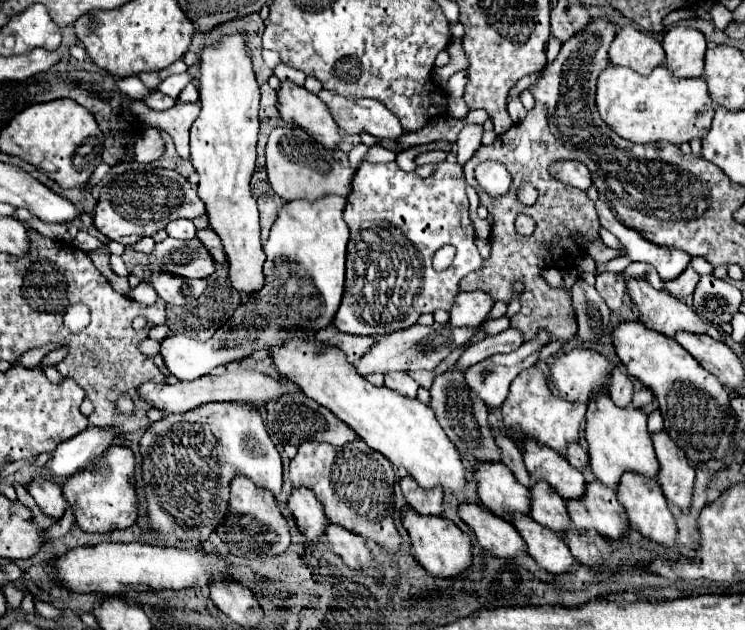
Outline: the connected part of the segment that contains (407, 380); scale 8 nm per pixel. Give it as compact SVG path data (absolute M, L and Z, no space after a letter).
M403 371L385 373L385 385L387 385L389 389L405 395L405 397L411 397L411 399L415 399L417 389L419 389L419 385L415 383L415 379L411 379L411 377L409 377L407 373L403 373Z

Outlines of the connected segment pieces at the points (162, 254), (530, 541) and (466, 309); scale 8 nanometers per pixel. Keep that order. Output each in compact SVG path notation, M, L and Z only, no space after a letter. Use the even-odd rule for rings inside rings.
M167 237L157 243L147 257L147 267L185 279L203 279L215 271L209 251L197 237L187 241Z
M515 513L511 517L513 527L519 531L527 545L527 553L549 573L561 575L569 571L573 557L559 533L535 523L529 515L525 513Z
M461 291L455 297L455 305L451 309L449 325L477 327L487 319L493 305L495 305L493 297L485 291Z

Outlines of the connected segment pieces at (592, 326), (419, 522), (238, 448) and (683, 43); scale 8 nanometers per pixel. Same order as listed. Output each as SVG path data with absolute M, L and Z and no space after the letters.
M583 279L575 281L571 287L571 299L579 323L579 339L597 339L605 329L609 329L611 311L593 285L587 285Z
M411 507L403 509L403 527L407 529L413 545L413 557L435 577L453 577L471 567L471 541L469 537L449 519L419 515Z
M241 401L205 403L187 413L167 415L151 423L139 445L149 523L163 537L173 537L173 531L181 531L179 537L193 545L207 541L219 521L223 521L223 513L227 513L229 483L237 473L243 473L263 489L271 489L275 495L281 491L279 451L259 411Z
M673 25L663 37L665 65L679 79L691 79L703 75L703 59L707 51L705 35L693 27Z

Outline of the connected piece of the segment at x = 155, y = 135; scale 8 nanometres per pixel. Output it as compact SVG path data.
M145 126L135 142L135 159L141 163L151 163L165 153L165 141L157 129Z

